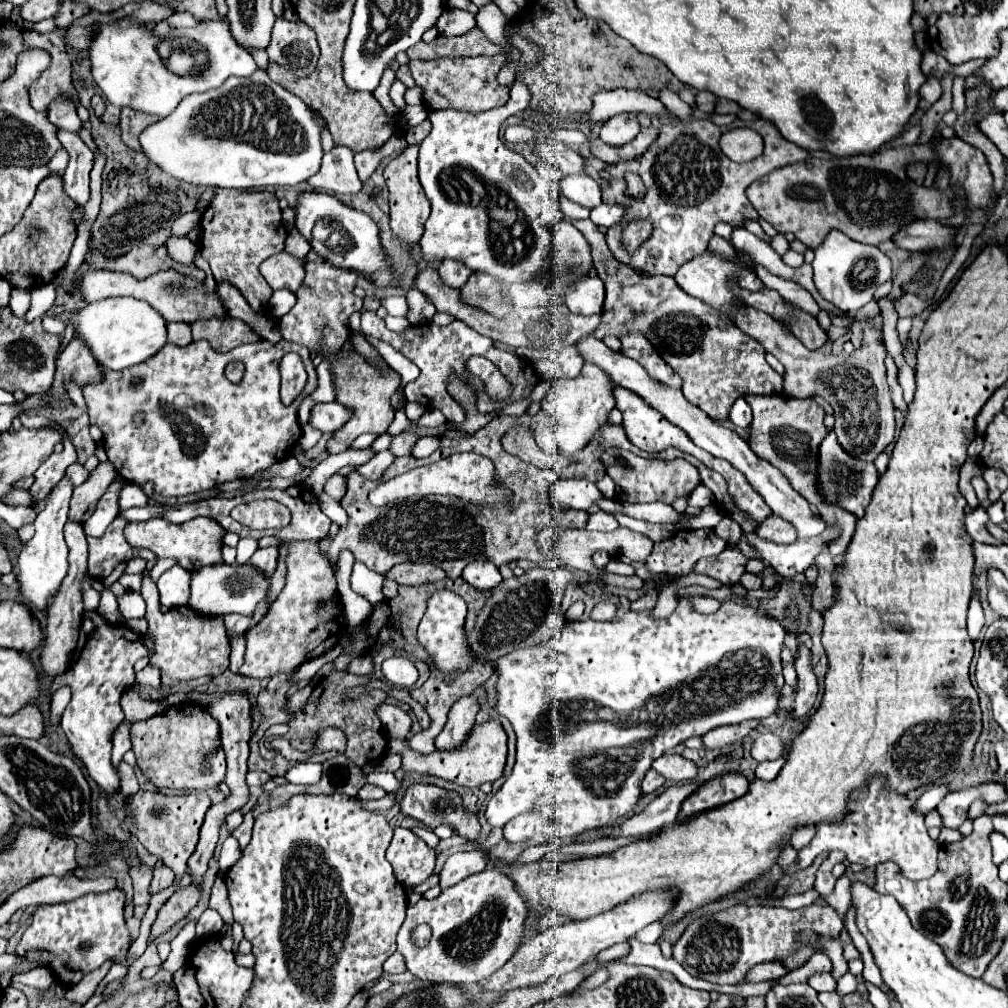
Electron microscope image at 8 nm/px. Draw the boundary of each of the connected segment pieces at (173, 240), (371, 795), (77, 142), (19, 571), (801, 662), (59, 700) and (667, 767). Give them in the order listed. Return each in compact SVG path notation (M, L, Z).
M170 236L166 240L166 250L176 262L180 262L184 266L190 266L190 264L194 264L198 246L188 236Z
M366 784L366 786L360 788L358 798L362 798L362 800L376 800L376 798L382 798L384 794L386 794L386 792L384 792L382 788L378 788L378 786L374 786L374 784Z
M58 132L58 140L62 142L62 146L68 150L70 154L70 164L62 176L64 182L64 192L80 206L84 208L84 204L90 200L90 170L94 164L94 154L92 150L78 138L78 134L72 132Z
M60 480L48 498L48 506L38 512L34 526L36 526L36 534L32 540L28 540L18 556L18 566L16 566L16 580L20 586L20 594L22 598L26 598L32 606L36 606L38 610L46 610L54 598L54 594L58 592L64 576L68 574L68 546L64 542L64 524L68 520L68 502L72 496L72 484L66 480Z
M798 642L798 658L796 658L796 672L798 672L798 688L796 698L792 704L792 714L804 716L814 708L816 694L818 694L818 680L810 664L810 648L804 642Z
M64 686L60 690L56 690L56 694L52 696L52 704L50 704L50 718L48 718L48 724L50 724L50 730L58 730L58 722L60 722L60 716L66 708L66 704L70 702L70 688Z
M664 754L660 756L652 768L662 774L670 782L688 782L698 776L698 766L692 760L686 760L678 754Z

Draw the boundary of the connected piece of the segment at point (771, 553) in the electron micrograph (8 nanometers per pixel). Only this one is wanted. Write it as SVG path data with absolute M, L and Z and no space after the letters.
M826 530L816 538L808 540L796 540L794 544L774 544L758 538L756 534L748 534L748 540L752 546L756 546L762 554L762 558L786 580L792 580L796 574L802 574L808 570L808 566L814 564L814 558L820 554L822 546L828 544L838 536L838 530Z

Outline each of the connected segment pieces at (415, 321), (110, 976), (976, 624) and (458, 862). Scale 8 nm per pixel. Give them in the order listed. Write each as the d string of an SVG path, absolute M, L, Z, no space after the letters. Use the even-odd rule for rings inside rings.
M410 288L406 298L408 298L408 306L410 306L410 312L408 312L406 318L410 320L410 324L412 326L428 324L430 318L436 314L432 300L426 294L420 294L420 290L416 290L416 288Z
M113 963L109 973L105 976L105 978L100 982L97 987L94 995L99 995L103 992L104 988L109 984L112 980L123 978L128 971L128 967L122 963Z
M974 588L974 594L972 594L972 600L974 600L974 602L970 602L970 610L968 610L968 634L970 634L972 640L976 640L978 634L980 634L980 628L984 626L982 600L980 600L976 588Z
M470 850L470 852L456 852L452 854L442 872L438 874L440 876L440 888L450 888L458 882L462 882L464 878L468 878L470 874L476 874L476 872L482 872L486 868L486 854L484 850Z

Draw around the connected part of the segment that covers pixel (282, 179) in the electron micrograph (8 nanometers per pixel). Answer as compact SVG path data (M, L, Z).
M256 70L248 78L228 78L214 90L184 98L170 116L150 124L140 134L140 146L146 158L170 176L190 184L218 188L296 186L318 170L324 154L320 128L312 120L310 108L298 96L272 82L264 70Z

